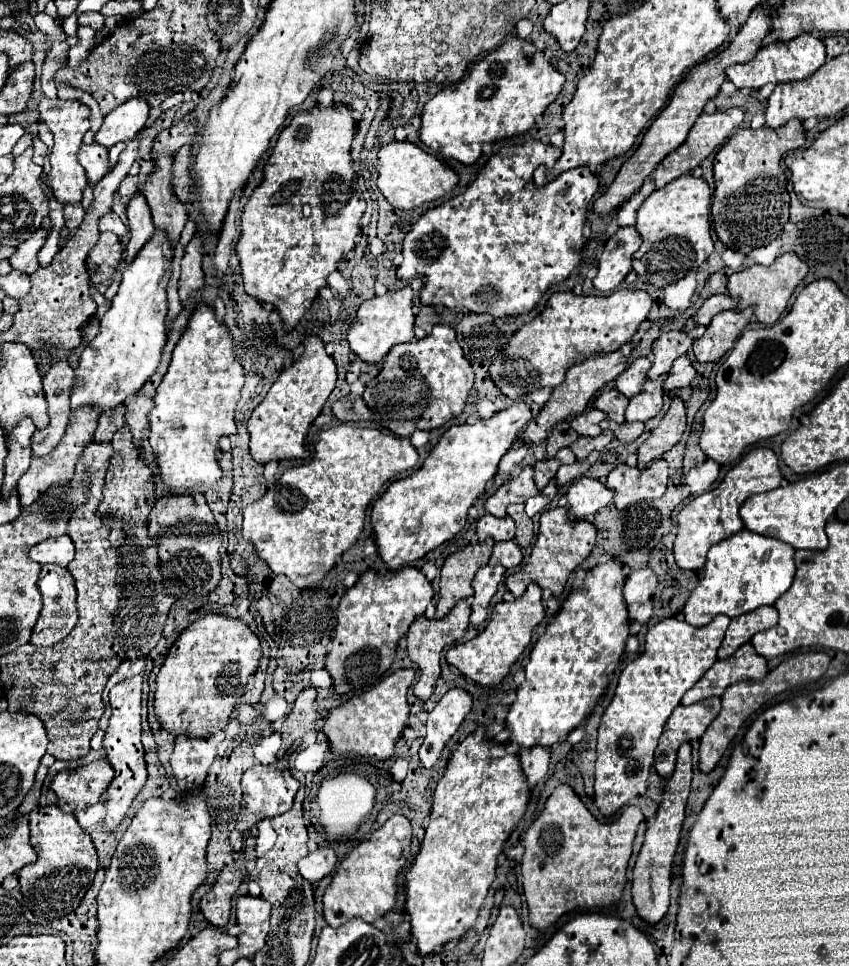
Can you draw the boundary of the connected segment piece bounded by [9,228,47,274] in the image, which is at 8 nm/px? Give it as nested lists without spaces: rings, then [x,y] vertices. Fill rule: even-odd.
[[[43,228],[35,230],[25,242],[21,242],[17,246],[15,254],[9,258],[11,266],[23,274],[33,274],[39,268],[37,252],[45,244],[45,238],[47,238],[47,230],[43,230]]]

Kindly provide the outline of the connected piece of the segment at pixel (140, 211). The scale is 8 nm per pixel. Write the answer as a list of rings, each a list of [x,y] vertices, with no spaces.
[[[135,192],[135,196],[129,200],[127,218],[131,226],[131,238],[127,244],[127,262],[131,262],[141,250],[143,242],[147,242],[155,230],[151,220],[151,208],[147,206],[147,200],[141,192]]]

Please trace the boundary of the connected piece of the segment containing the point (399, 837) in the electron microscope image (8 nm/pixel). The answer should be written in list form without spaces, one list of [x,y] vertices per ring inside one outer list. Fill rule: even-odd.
[[[391,816],[373,832],[371,840],[361,842],[347,854],[347,858],[337,866],[337,872],[323,896],[325,920],[331,928],[343,926],[351,918],[363,918],[373,924],[377,918],[393,910],[397,900],[397,874],[411,854],[411,836],[409,820],[405,816]]]

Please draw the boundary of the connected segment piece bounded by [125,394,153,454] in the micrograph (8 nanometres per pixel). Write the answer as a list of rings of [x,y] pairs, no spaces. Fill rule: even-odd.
[[[135,396],[129,404],[127,404],[127,414],[125,414],[125,424],[131,428],[133,432],[133,446],[137,448],[137,452],[141,454],[141,438],[143,438],[143,430],[149,424],[149,410],[153,408],[153,400],[147,396]]]

